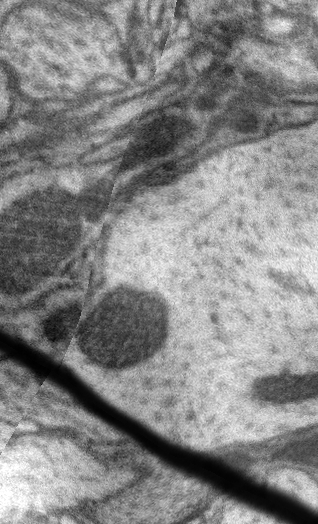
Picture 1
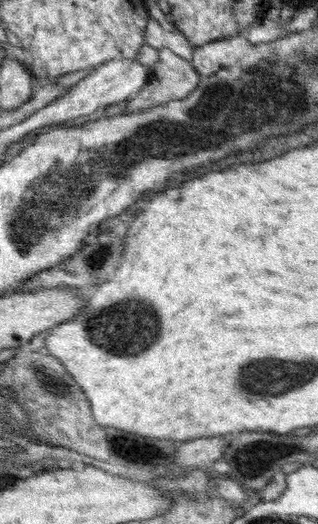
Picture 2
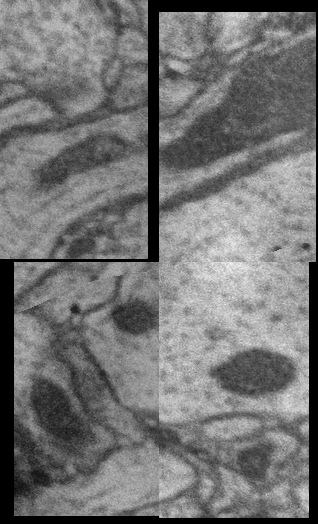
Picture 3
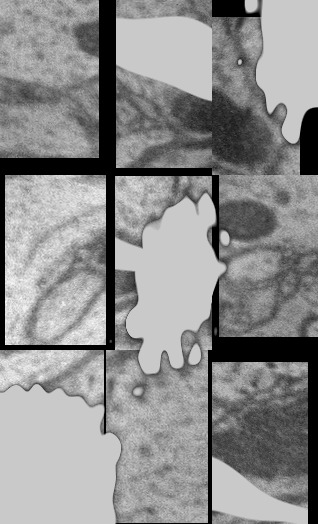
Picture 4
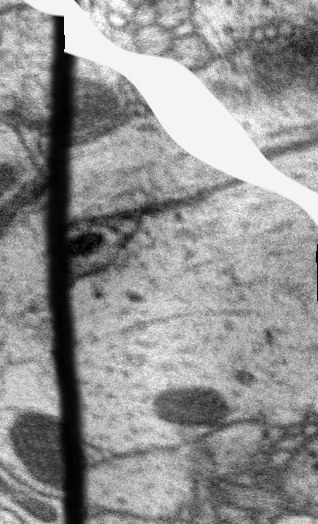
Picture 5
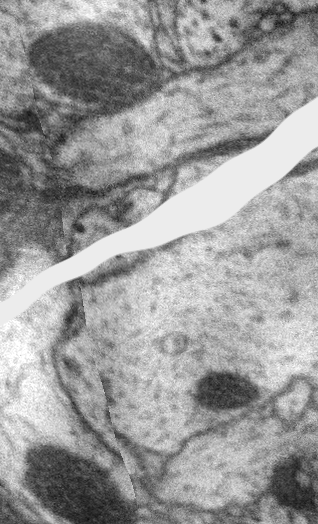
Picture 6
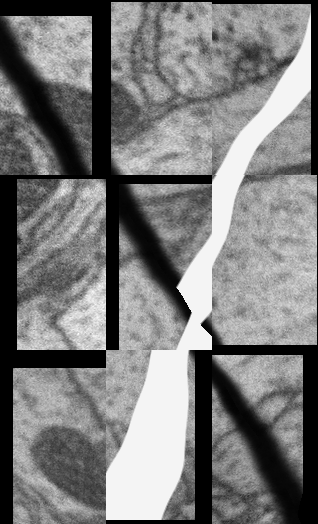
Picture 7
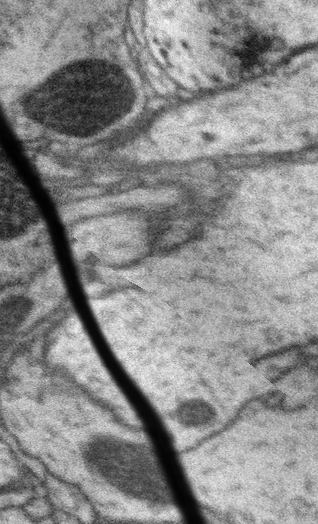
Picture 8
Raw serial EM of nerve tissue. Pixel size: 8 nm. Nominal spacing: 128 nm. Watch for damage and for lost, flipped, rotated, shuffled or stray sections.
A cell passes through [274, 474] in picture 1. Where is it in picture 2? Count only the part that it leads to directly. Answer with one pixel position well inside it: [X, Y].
[310, 492]

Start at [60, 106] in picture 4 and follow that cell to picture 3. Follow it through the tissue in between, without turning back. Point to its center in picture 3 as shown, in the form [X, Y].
[127, 481]

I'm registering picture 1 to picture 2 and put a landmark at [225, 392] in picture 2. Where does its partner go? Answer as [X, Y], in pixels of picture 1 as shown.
[215, 403]

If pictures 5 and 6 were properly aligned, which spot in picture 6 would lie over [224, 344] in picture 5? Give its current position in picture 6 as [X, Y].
[266, 329]

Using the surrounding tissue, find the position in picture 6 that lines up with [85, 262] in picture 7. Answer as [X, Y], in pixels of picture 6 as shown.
[67, 300]

